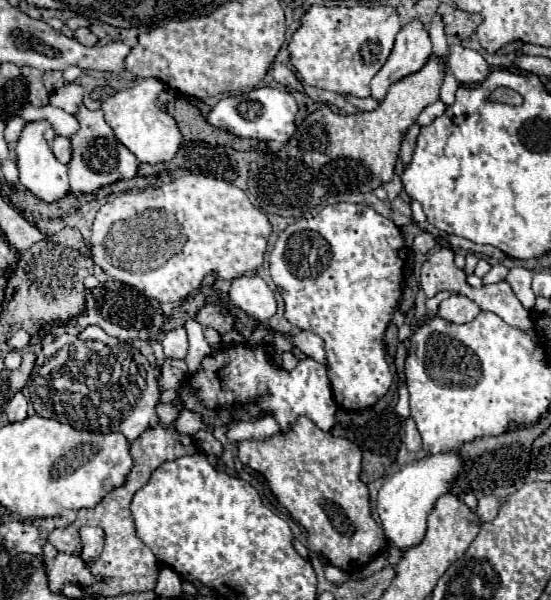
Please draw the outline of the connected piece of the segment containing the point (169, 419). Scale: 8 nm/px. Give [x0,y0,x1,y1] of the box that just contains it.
[157,396,183,426]

